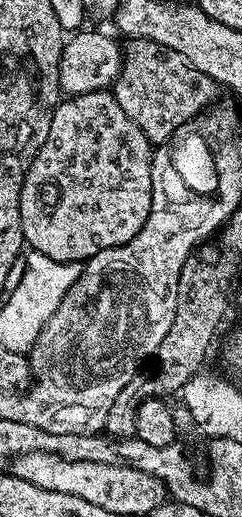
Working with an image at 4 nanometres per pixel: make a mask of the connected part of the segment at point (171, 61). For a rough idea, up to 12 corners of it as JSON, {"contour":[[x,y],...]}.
{"contour":[[125,43],[112,91],[152,142],[218,100],[175,50]]}

